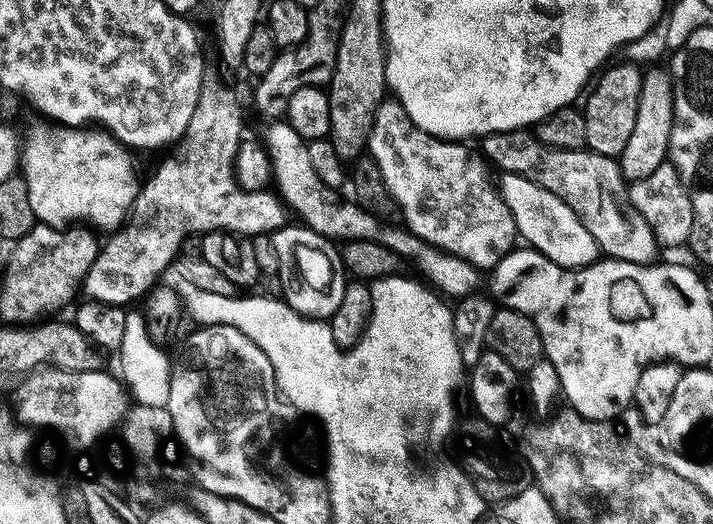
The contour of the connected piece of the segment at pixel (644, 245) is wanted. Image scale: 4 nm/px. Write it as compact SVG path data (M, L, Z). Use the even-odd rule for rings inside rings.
M528 130L486 136L482 144L485 144L483 155L501 164L505 173L524 176L560 196L581 220L582 226L586 226L586 230L594 236L599 251L605 257L626 262L652 262L657 259L658 245L654 234L642 214L632 208L628 184L613 157L591 150L567 152L551 148Z

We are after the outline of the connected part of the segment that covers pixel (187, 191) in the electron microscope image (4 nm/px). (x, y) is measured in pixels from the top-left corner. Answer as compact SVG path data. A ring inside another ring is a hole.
M217 37L201 39L203 53L202 83L199 86L198 104L194 115L183 132L183 137L171 147L171 152L157 168L152 178L137 191L137 196L130 213L129 226L113 231L111 236L101 245L99 254L93 262L96 272L92 276L108 276L108 288L104 288L107 305L128 306L131 300L139 301L157 282L163 271L172 264L181 251L185 238L190 235L203 235L206 232L229 231L233 235L253 238L259 235L269 235L274 230L281 231L285 227L286 213L283 201L267 189L262 191L246 191L237 183L233 168L237 154L237 146L243 137L242 110L235 92L222 82L220 76L221 55L220 43Z

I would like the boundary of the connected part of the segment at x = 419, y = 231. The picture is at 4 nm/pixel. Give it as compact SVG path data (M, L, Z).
M386 100L376 112L367 149L382 170L387 189L398 202L403 223L410 232L449 255L462 257L478 270L490 270L496 266L500 257L513 251L518 233L512 212L495 183L493 186L486 174L486 162L466 147L460 142L441 140L418 128L400 103Z

